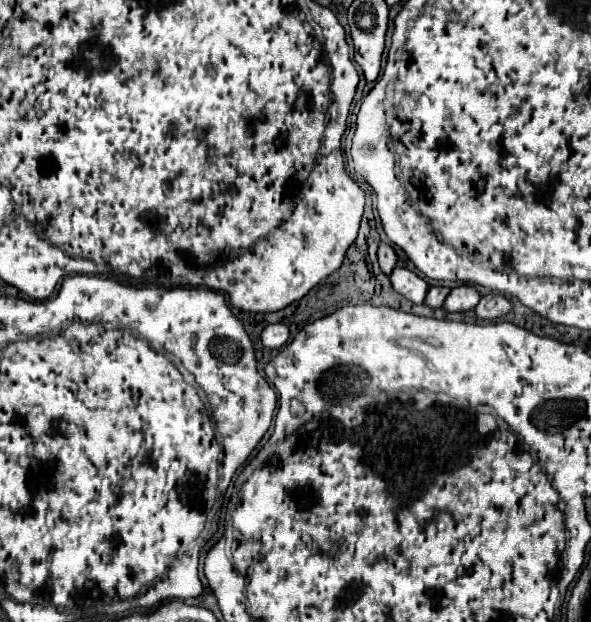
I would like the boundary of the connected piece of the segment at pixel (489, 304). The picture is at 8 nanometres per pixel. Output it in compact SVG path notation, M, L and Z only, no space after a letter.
M486 294L476 306L476 314L482 320L496 320L512 310L512 304L502 294Z

